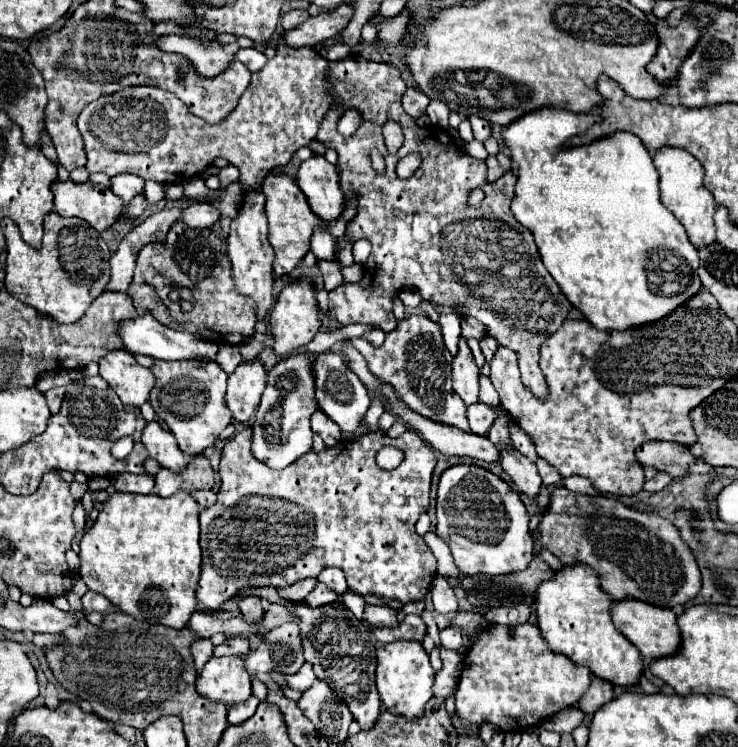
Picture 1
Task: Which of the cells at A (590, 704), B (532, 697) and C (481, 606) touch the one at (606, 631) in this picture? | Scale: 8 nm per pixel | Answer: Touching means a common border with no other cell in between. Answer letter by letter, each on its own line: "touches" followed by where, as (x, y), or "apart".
A: touches (603, 679)
B: touches (562, 652)
C: touches (538, 586)

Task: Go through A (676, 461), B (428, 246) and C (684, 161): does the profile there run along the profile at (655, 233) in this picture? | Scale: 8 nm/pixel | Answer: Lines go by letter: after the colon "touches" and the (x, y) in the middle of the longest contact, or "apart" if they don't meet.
A: apart
B: touches (534, 241)
C: touches (669, 209)

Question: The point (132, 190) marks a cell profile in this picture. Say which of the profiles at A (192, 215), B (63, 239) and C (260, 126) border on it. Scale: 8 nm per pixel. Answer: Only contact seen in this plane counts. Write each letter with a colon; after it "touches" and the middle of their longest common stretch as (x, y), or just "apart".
A: apart
B: apart
C: touches (130, 173)

